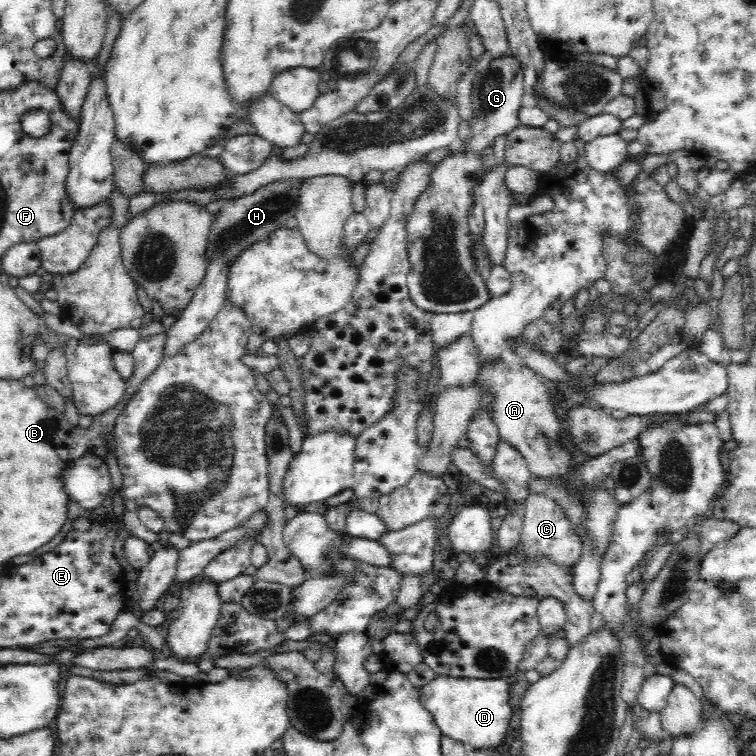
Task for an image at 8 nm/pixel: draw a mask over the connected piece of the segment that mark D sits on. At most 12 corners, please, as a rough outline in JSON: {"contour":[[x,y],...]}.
{"contour":[[437,676],[420,700],[442,736],[496,748],[509,681]]}

